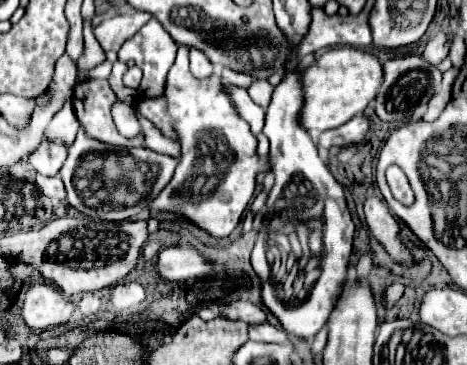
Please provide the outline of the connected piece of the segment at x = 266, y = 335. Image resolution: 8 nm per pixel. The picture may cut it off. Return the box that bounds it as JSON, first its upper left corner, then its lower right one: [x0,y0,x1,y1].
[249,322,289,342]

